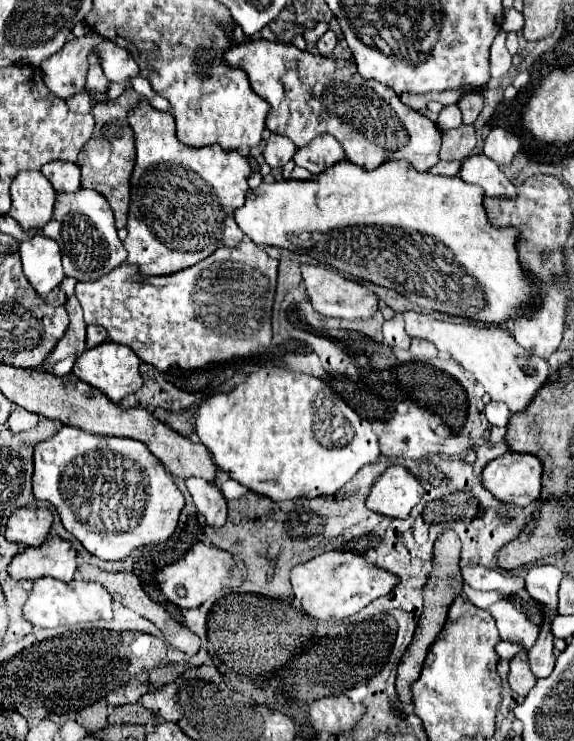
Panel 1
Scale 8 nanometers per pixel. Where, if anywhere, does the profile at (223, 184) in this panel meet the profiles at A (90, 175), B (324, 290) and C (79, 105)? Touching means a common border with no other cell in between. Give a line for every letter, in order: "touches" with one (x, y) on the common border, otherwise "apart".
A: touches (134, 161)
B: apart
C: apart

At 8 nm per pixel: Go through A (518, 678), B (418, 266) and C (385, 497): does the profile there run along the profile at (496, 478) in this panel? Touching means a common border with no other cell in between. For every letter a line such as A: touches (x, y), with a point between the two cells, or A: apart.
A: apart
B: apart
C: apart

